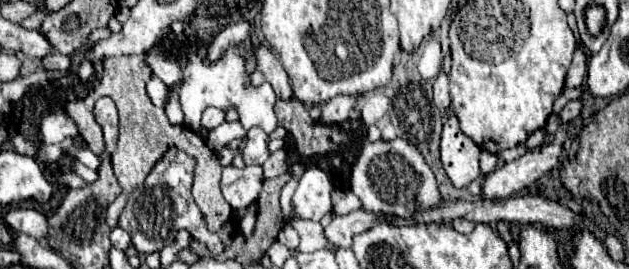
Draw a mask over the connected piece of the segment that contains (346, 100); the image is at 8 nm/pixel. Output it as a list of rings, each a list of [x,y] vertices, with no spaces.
[[[339,95],[331,101],[327,101],[323,105],[323,113],[321,113],[321,121],[327,125],[335,125],[335,123],[343,123],[349,117],[349,111],[355,107],[357,97],[353,95]]]

